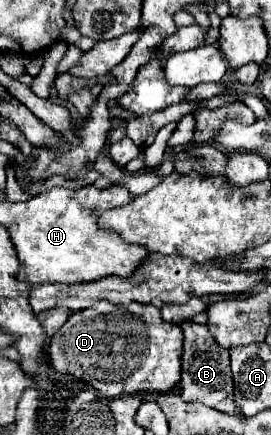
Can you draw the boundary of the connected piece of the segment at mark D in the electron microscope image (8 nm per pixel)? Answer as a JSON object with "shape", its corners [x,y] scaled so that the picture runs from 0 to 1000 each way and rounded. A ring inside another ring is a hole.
{"shape":[[[358,692],[358,701],[269,720],[240,747],[196,766],[173,793],[173,816],[203,853],[321,876],[343,894],[373,899],[380,913],[446,913],[506,899],[631,899],[668,871],[668,793],[668,752],[601,738],[594,715],[572,701],[498,692],[476,701],[417,701],[402,692]]]}

